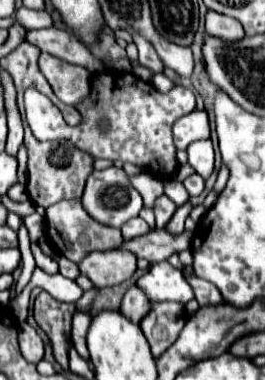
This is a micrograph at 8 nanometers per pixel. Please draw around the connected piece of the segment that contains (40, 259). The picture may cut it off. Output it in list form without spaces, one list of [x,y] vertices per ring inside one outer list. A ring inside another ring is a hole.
[[[31,242],[31,250],[33,250],[33,256],[35,256],[35,262],[41,270],[45,270],[47,274],[57,274],[57,260],[53,256],[47,256],[43,254],[39,242]]]

